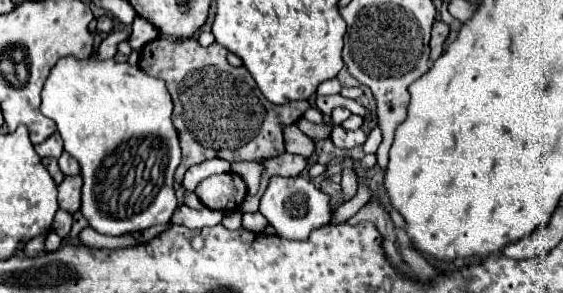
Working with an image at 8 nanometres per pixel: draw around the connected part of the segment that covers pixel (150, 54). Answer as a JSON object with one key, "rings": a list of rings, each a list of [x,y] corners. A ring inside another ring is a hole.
{"rings":[[[167,38],[149,42],[143,52],[139,66],[145,74],[165,80],[173,98],[173,124],[179,132],[183,150],[181,164],[175,170],[175,180],[181,182],[187,168],[209,158],[223,158],[229,162],[257,160],[279,156],[285,152],[283,128],[295,124],[309,108],[307,100],[295,100],[281,106],[273,106],[259,92],[257,82],[245,66],[231,66],[227,62],[229,50],[221,44],[203,48],[197,40],[189,38],[183,42],[169,44]]]}

